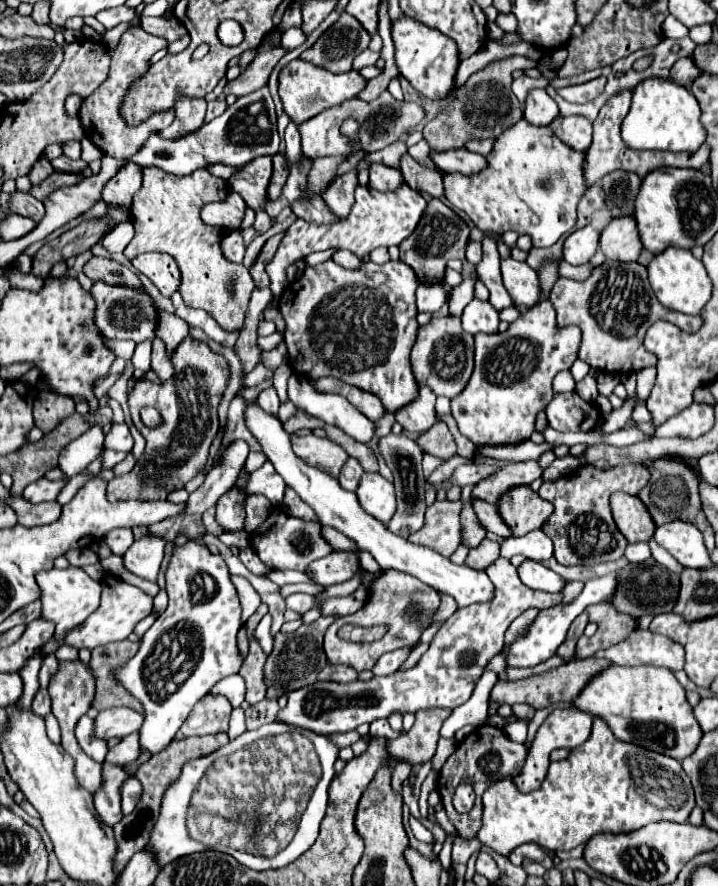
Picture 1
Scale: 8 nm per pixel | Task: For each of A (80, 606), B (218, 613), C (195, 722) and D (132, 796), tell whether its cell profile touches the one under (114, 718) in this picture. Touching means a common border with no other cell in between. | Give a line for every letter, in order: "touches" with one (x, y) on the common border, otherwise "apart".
A: apart
B: touches (142, 722)
C: apart
D: apart

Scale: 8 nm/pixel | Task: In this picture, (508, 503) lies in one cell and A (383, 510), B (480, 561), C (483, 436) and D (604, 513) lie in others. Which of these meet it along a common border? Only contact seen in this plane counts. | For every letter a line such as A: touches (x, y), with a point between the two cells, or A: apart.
A: apart
B: apart
C: apart
D: touches (550, 502)

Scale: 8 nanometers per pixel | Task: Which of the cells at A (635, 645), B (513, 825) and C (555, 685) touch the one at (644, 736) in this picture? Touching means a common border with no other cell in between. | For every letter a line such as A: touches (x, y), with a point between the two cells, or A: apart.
A: touches (643, 665)
B: touches (634, 743)
C: touches (589, 680)

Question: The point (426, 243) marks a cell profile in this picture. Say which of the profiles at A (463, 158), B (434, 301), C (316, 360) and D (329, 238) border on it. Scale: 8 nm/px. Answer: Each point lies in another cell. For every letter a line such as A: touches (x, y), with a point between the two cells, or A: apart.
A: apart
B: touches (431, 283)
C: touches (411, 270)
D: touches (415, 226)

